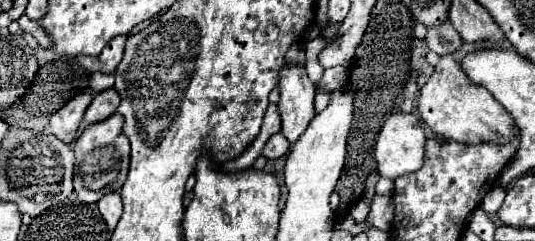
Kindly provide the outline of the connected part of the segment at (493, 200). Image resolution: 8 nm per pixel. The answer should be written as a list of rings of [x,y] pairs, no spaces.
[[[494,187],[494,189],[490,189],[490,191],[484,195],[480,207],[482,207],[486,213],[496,213],[496,211],[500,209],[504,197],[506,197],[506,191],[500,189],[500,187]]]

